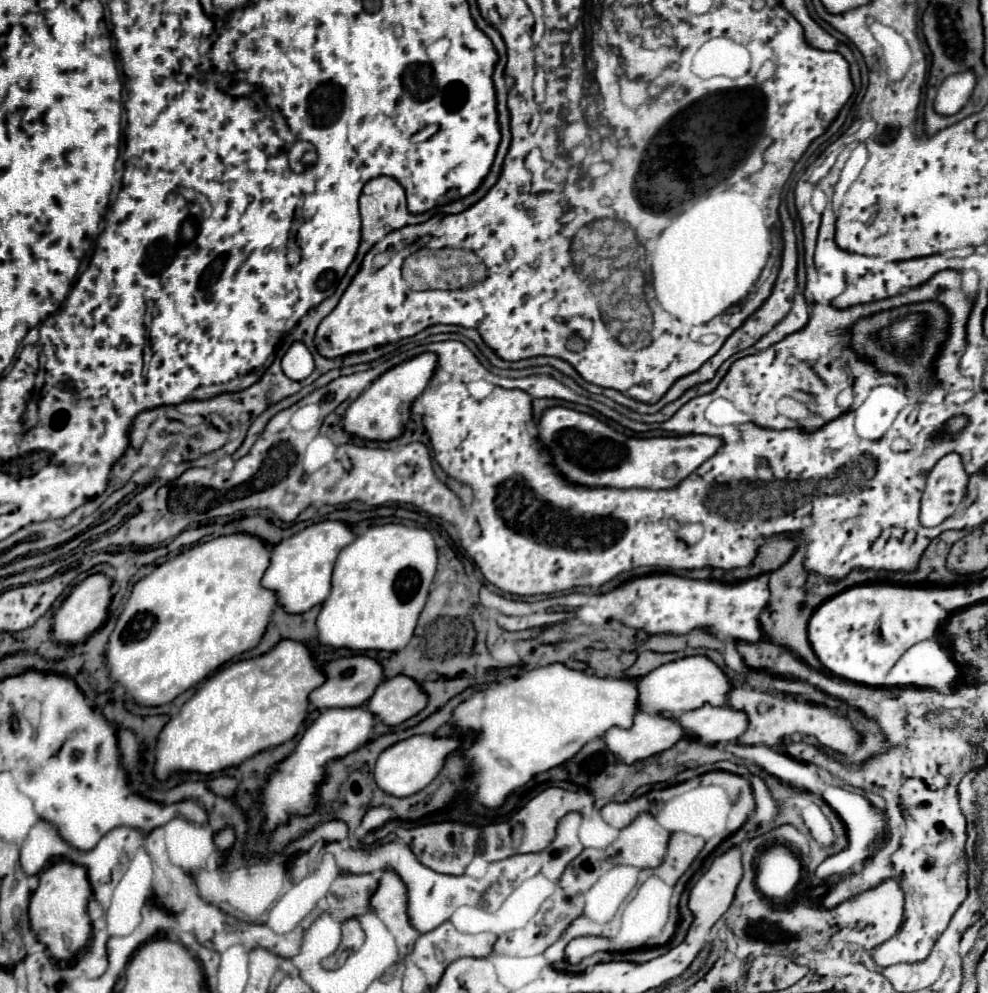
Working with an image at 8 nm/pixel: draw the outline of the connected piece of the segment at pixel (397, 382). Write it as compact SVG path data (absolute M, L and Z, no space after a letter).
M422 353L418 357L412 357L392 369L388 369L384 375L380 375L356 401L352 401L344 413L342 425L344 431L368 441L392 441L398 439L406 429L406 423L410 419L410 407L414 399L426 389L430 377L436 369L436 355L434 353Z

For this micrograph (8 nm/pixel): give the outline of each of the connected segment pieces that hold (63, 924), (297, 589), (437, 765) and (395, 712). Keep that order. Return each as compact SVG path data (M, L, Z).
M54 861L38 875L38 887L30 897L30 925L36 933L36 939L48 947L56 961L72 959L74 953L82 951L90 939L90 917L86 911L90 897L90 881L86 867L72 861Z
M320 521L308 525L306 529L272 547L270 567L262 577L262 585L278 593L278 601L288 613L304 613L314 605L324 603L324 599L330 595L336 557L354 539L356 535L342 521Z
M412 735L404 741L394 743L392 747L384 749L376 761L374 779L378 787L396 797L408 797L424 789L444 767L446 757L460 747L458 737L436 737L436 735Z
M396 675L384 679L378 685L374 697L368 701L368 709L380 717L386 725L398 725L416 713L420 713L428 703L428 693L408 675Z

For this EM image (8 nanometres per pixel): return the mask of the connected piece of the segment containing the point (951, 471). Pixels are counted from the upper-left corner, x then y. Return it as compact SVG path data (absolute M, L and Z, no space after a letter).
M950 453L942 457L928 473L928 483L920 499L920 523L924 527L936 527L948 519L964 499L966 487L968 475L962 467L960 455Z

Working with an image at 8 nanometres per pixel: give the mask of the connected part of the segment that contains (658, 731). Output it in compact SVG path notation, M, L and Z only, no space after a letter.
M640 711L636 713L634 725L630 729L612 727L604 741L608 749L616 753L624 763L634 763L674 747L684 735L686 731L674 717Z

